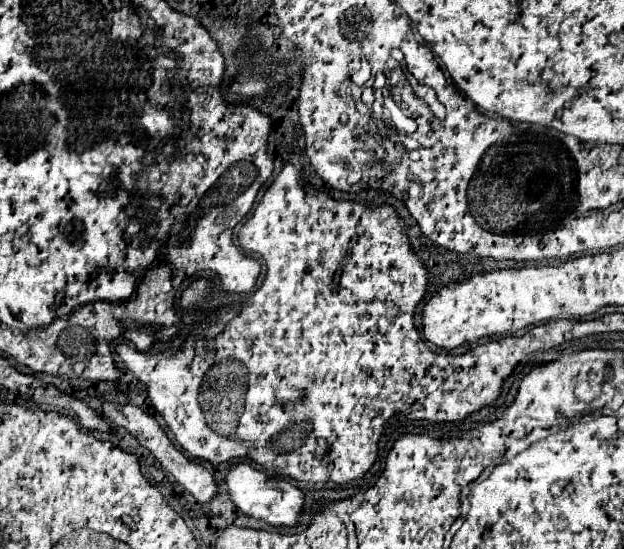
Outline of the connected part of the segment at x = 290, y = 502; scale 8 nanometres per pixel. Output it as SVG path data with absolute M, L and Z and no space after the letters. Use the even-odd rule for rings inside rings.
M235 464L225 474L225 484L229 492L229 500L247 516L265 520L273 526L295 526L301 506L303 506L303 492L291 486L285 480L271 478L265 472L251 468L249 464Z

